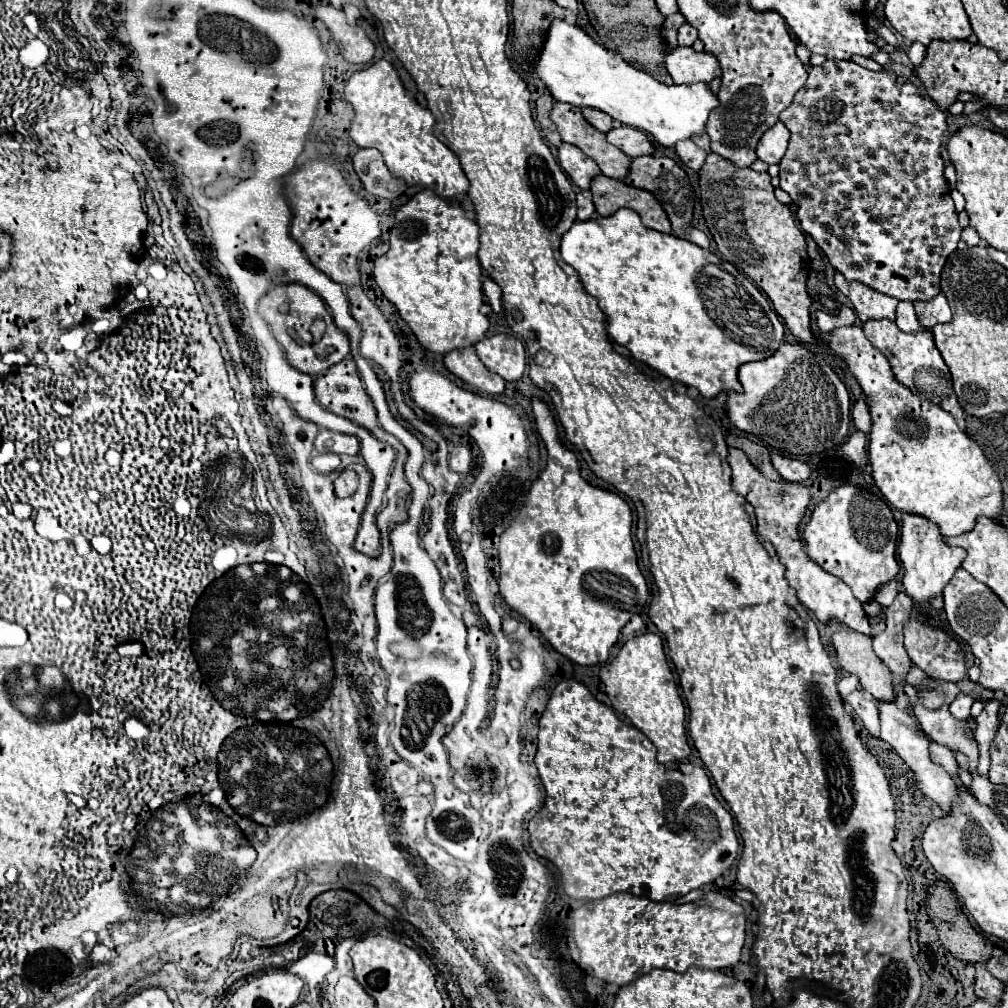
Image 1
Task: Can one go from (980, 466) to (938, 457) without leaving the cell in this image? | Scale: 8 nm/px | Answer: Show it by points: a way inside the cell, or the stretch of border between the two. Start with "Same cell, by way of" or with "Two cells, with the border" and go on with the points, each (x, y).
Same cell, by way of (959, 467)

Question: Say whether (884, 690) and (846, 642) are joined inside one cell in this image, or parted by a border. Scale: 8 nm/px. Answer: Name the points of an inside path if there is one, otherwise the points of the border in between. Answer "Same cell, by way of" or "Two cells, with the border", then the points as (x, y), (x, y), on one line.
Same cell, by way of (872, 664)

